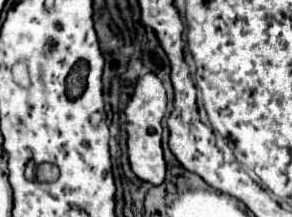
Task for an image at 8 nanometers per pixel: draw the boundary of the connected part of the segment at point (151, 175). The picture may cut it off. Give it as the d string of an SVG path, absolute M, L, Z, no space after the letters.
M145 73L139 77L137 85L135 85L135 93L125 109L127 115L127 147L129 147L129 163L133 173L143 179L149 181L153 185L161 185L165 179L165 159L163 159L163 147L161 147L161 119L165 117L167 111L167 91L163 87L163 81L155 75L155 73Z

